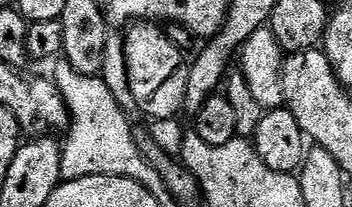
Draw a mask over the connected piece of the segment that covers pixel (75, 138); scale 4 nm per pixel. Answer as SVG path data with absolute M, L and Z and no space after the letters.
M61 64L54 81L56 87L62 92L62 96L68 105L68 111L72 117L72 124L66 131L66 139L62 146L62 172L61 179L73 182L86 176L118 176L129 177L128 170L128 116L129 111L120 106L118 100L110 92L110 88L104 83L103 77L83 75L69 64Z

